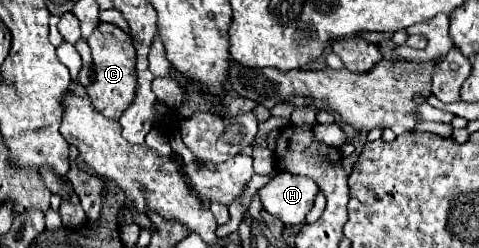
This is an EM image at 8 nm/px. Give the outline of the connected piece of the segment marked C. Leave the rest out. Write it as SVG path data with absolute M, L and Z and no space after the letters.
M99 23L87 39L93 53L93 81L87 85L87 93L95 111L109 119L119 119L123 111L133 103L137 93L137 71L135 71L135 47L131 37L117 25Z

